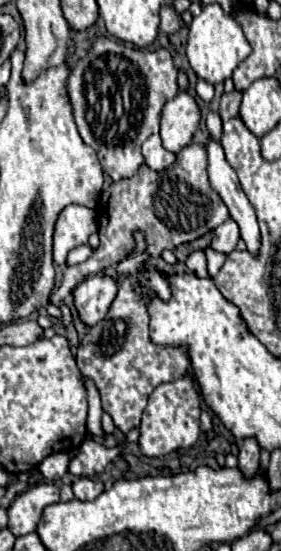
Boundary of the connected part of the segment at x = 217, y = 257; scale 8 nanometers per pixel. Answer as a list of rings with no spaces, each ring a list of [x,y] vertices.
[[[208,246],[204,252],[206,252],[206,258],[208,258],[208,272],[210,272],[210,276],[214,278],[214,276],[218,274],[218,270],[222,268],[224,260],[226,260],[226,254],[216,252],[216,250],[214,250],[214,248],[210,248],[210,246]]]

